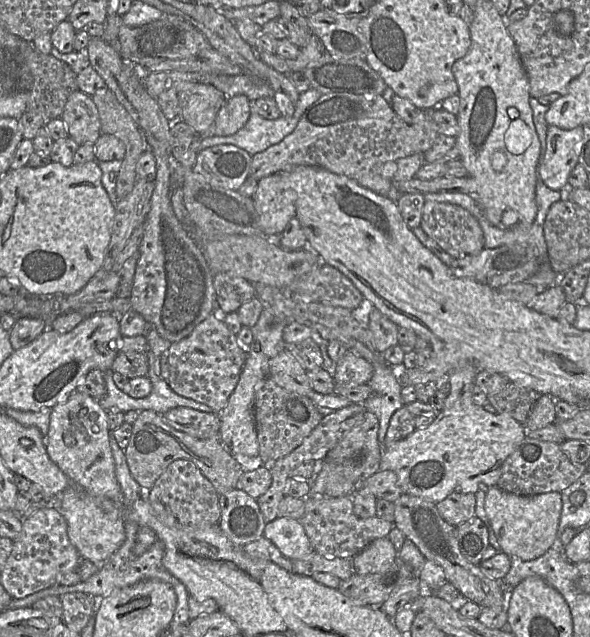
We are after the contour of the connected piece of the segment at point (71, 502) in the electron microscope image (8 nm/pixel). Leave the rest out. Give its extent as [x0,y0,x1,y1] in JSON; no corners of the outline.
[44,391,125,566]

